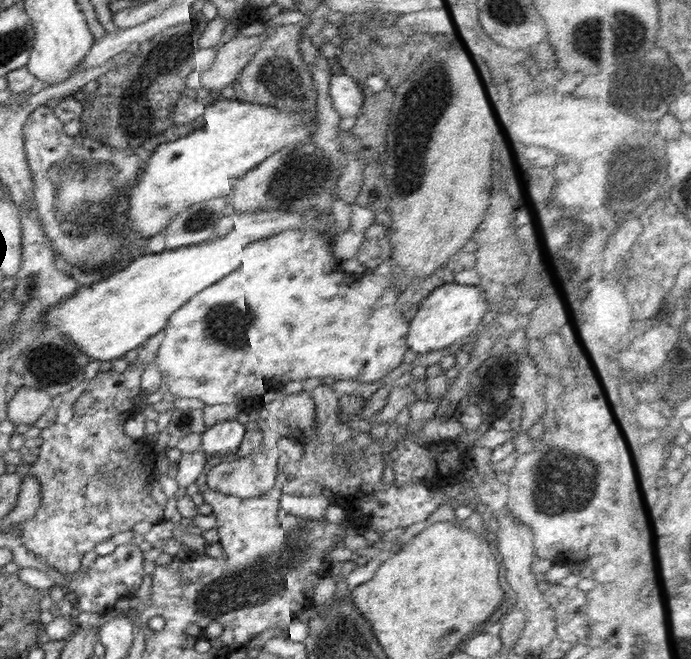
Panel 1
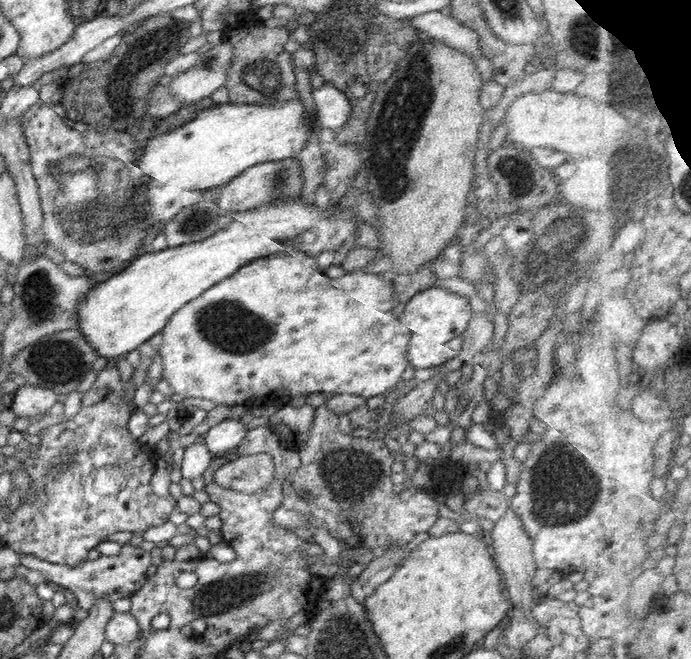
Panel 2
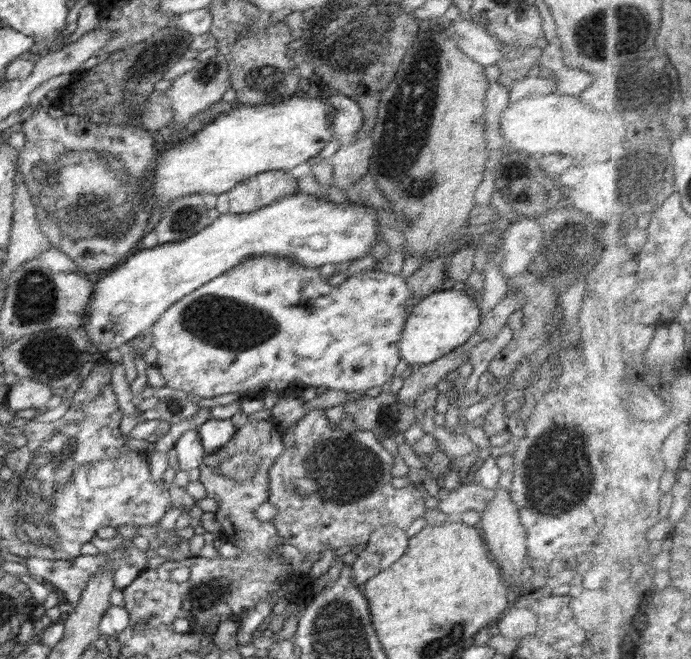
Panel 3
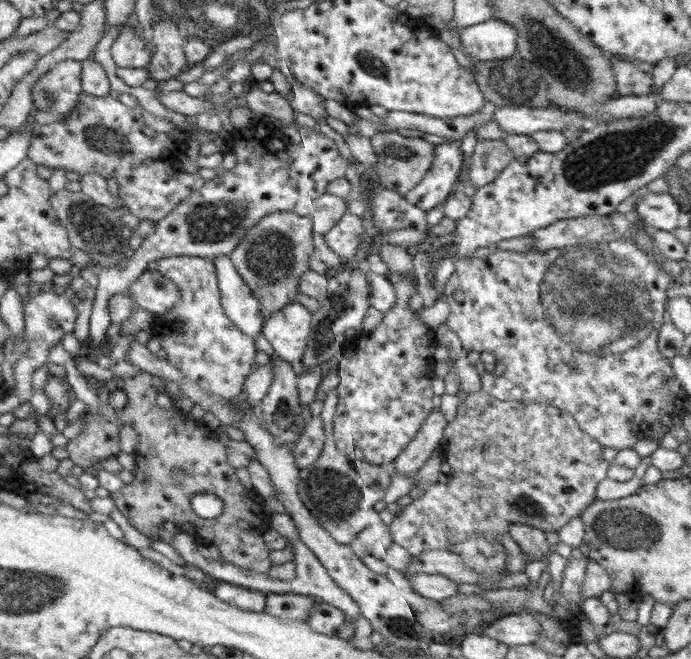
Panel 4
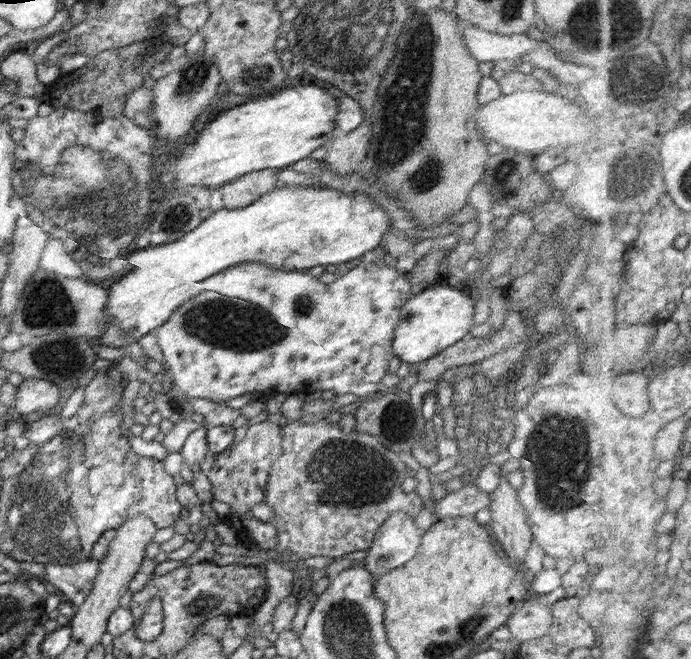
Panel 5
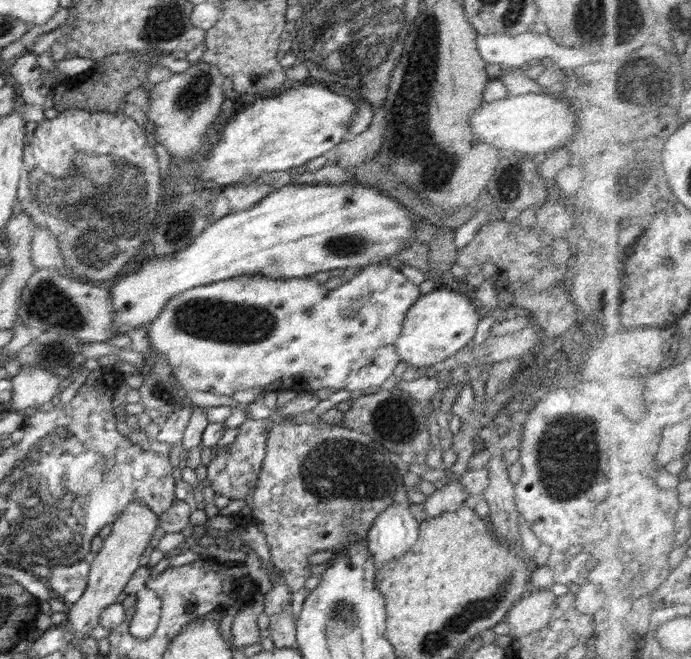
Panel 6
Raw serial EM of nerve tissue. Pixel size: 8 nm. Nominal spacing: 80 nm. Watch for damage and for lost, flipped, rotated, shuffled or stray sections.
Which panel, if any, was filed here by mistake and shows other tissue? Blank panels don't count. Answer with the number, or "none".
4

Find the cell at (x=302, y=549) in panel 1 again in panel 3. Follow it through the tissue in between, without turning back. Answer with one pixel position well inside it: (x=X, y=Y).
(x=219, y=589)

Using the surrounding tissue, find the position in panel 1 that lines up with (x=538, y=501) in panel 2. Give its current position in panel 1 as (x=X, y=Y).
(x=538, y=486)

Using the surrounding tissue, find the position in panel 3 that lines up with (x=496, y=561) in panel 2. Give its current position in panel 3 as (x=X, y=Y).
(x=489, y=556)

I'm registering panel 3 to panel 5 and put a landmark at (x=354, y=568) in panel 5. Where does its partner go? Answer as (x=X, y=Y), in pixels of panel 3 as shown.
(x=348, y=565)

